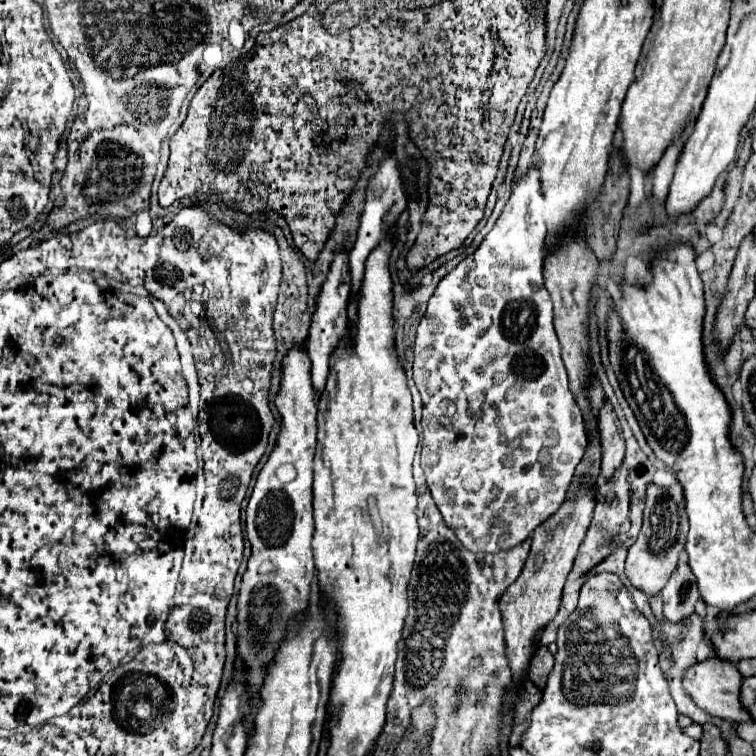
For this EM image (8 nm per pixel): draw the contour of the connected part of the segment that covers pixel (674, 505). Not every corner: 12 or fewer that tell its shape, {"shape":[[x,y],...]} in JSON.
{"shape":[[680,486],[646,488],[626,578],[660,594],[686,544]]}

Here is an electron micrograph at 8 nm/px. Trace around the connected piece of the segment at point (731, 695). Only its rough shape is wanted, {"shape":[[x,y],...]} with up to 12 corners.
{"shape":[[706,658],[684,670],[692,702],[730,722],[750,722],[736,664]]}

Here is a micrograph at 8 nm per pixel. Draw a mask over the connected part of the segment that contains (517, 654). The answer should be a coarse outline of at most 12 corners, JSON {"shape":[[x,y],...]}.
{"shape":[[600,430],[566,500],[534,530],[520,578],[500,600],[512,676],[524,676],[534,634],[558,612],[588,532]]}

